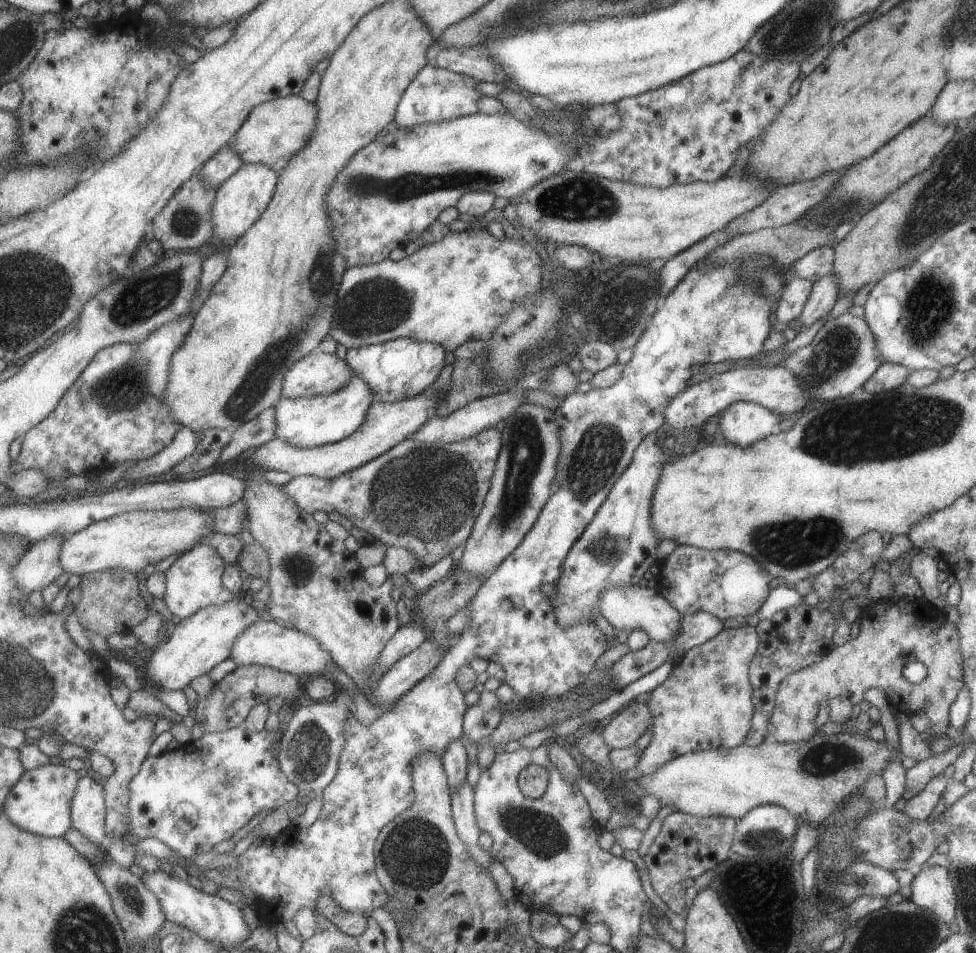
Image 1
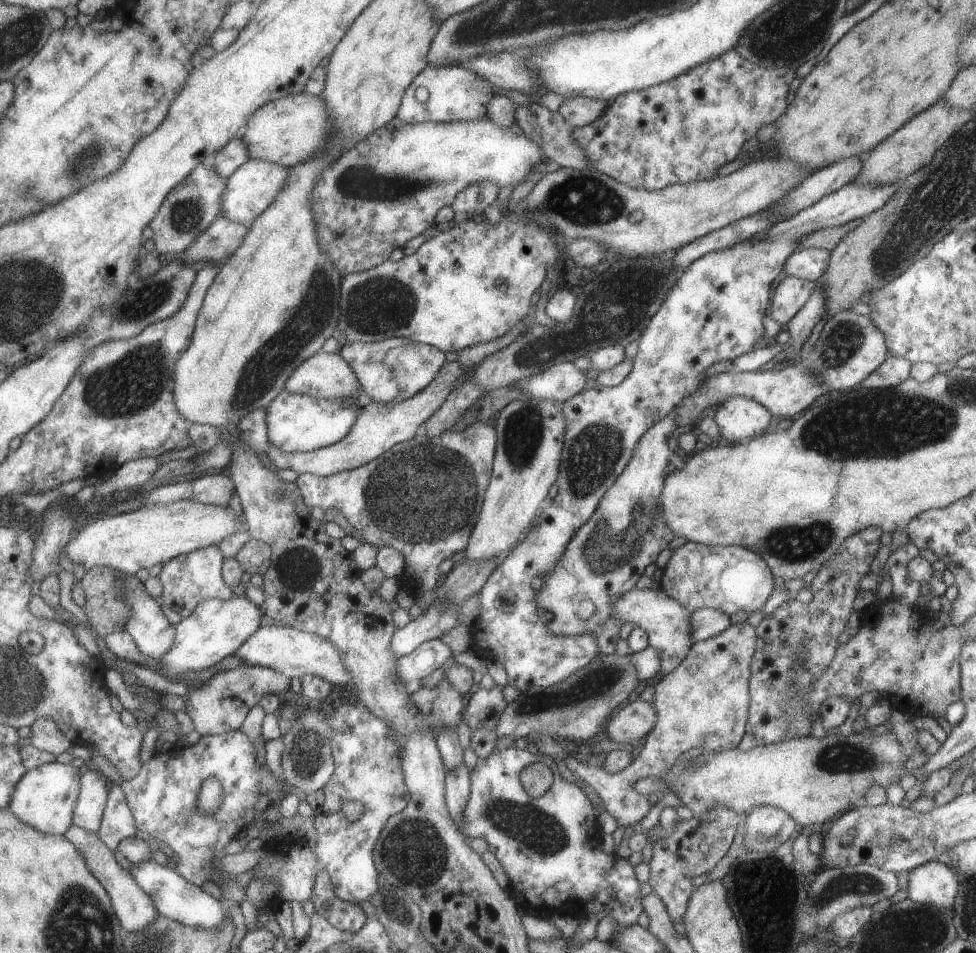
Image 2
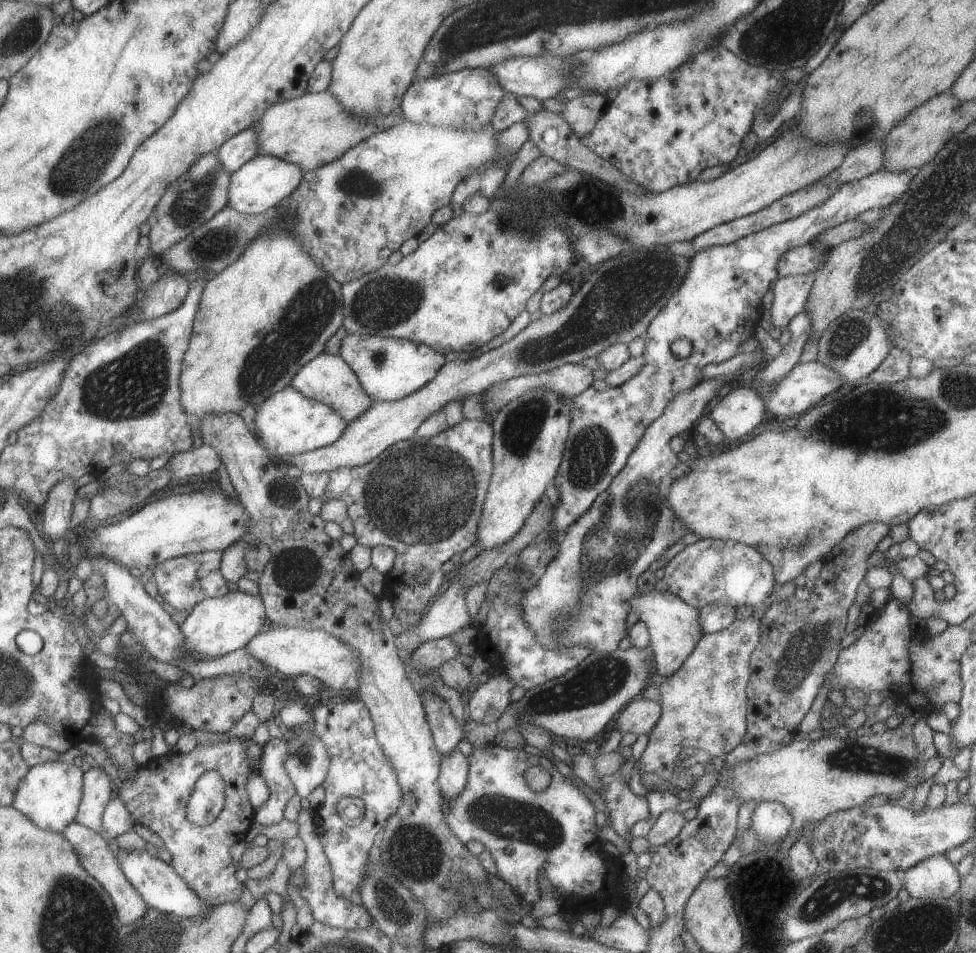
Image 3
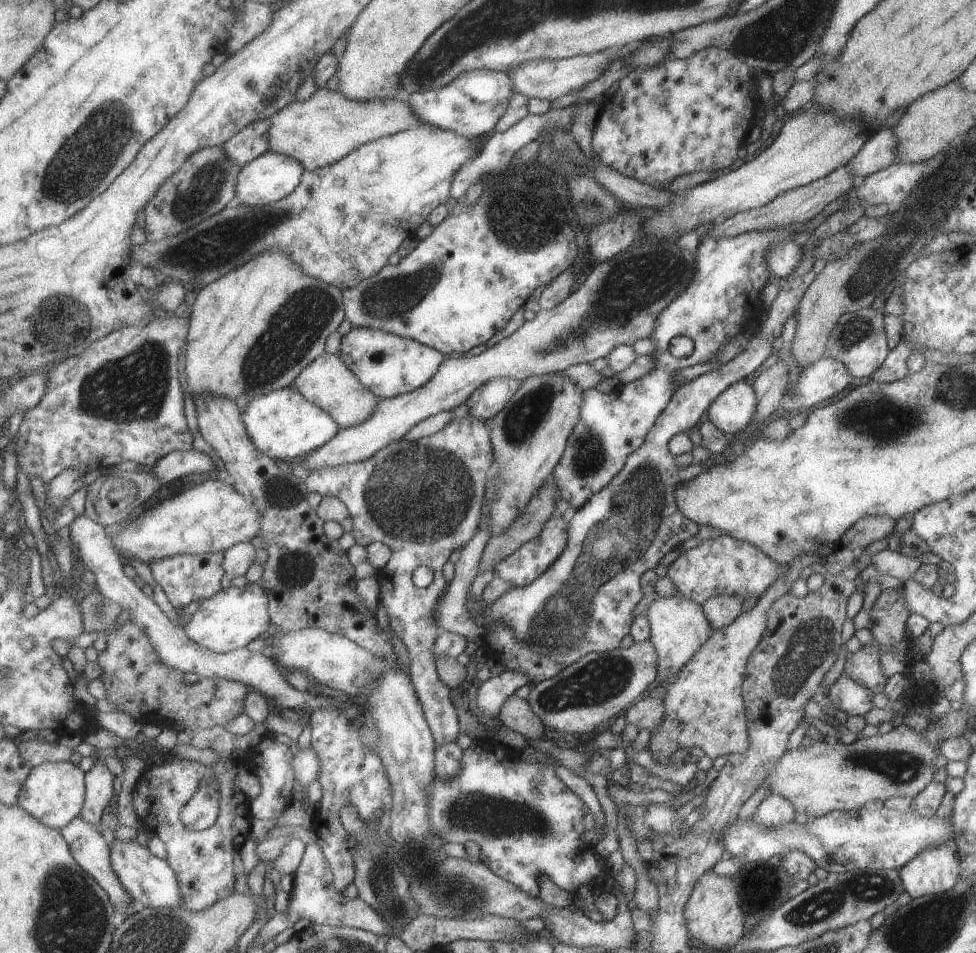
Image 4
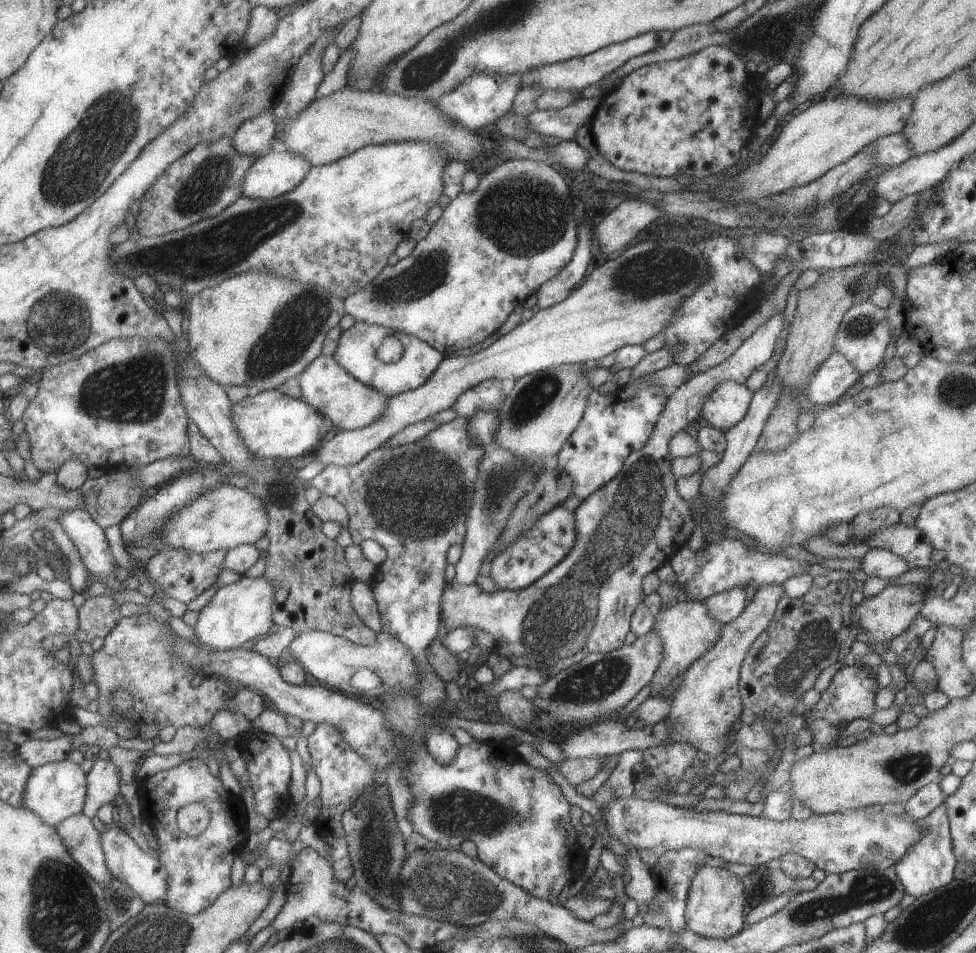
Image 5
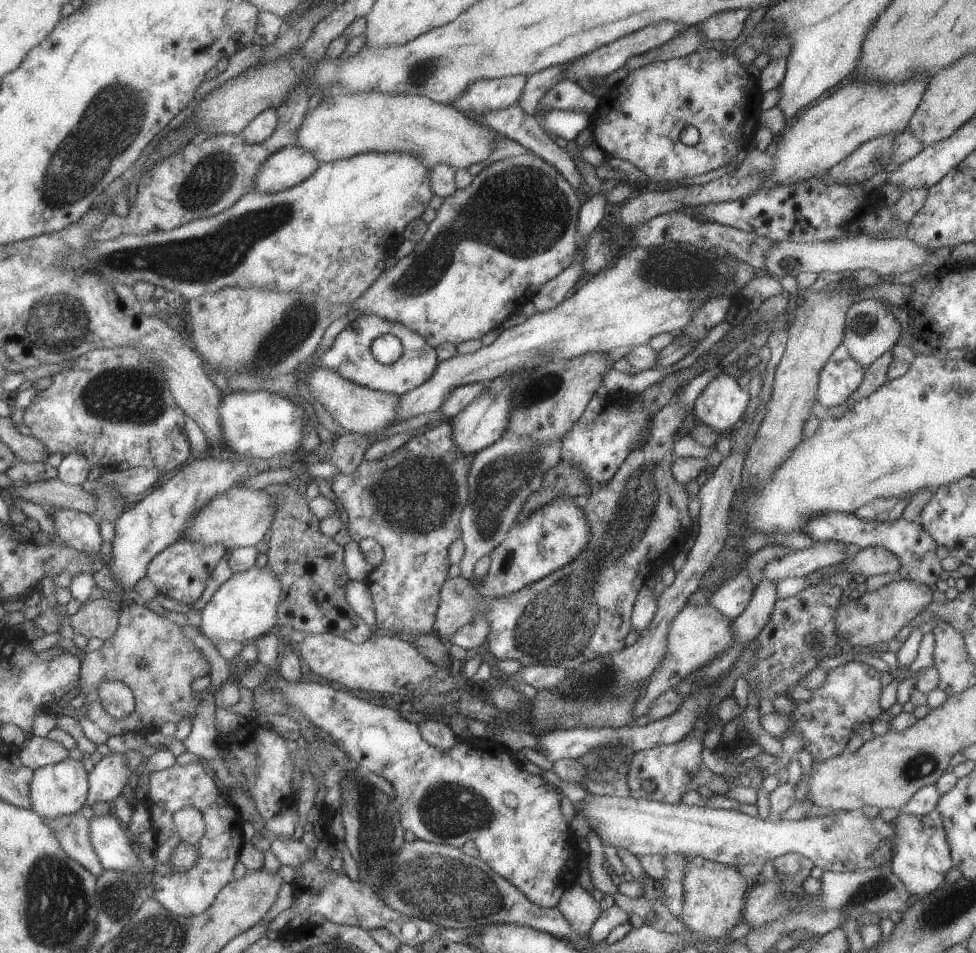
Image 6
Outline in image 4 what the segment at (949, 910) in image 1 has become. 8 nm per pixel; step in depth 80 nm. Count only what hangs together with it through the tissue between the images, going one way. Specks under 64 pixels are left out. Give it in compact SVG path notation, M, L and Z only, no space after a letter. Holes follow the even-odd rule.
M954 840L935 848L925 848L897 871L904 891L911 899L947 892L958 879L959 860L955 858Z

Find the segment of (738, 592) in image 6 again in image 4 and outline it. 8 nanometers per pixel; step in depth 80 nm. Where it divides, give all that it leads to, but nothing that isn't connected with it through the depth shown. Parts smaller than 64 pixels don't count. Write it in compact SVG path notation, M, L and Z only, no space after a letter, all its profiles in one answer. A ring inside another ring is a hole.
M719 595L705 600L701 610L711 630L725 628L739 616L742 600L736 595Z

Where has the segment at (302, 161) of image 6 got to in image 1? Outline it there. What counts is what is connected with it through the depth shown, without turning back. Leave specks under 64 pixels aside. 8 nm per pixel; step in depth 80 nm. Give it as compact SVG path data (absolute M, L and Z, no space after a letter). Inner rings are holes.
M243 163L231 176L218 184L211 207L212 234L227 239L239 238L257 220L275 190L279 172L264 164Z

